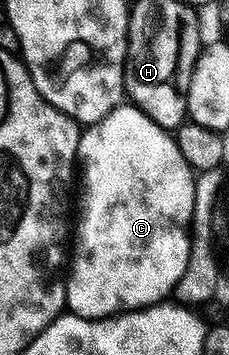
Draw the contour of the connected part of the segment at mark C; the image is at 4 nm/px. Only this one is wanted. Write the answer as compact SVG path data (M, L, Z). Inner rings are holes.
M125 102L115 108L106 118L96 124L87 125L80 137L79 163L84 164L84 209L80 212L80 225L75 225L76 249L70 252L70 267L66 272L66 308L71 315L81 316L87 320L103 320L109 316L123 313L125 310L149 308L152 304L167 301L175 293L178 278L186 270L186 258L190 250L190 225L194 210L196 193L196 176L194 169L182 158L178 150L175 135L169 129L159 128L148 115L131 102Z

